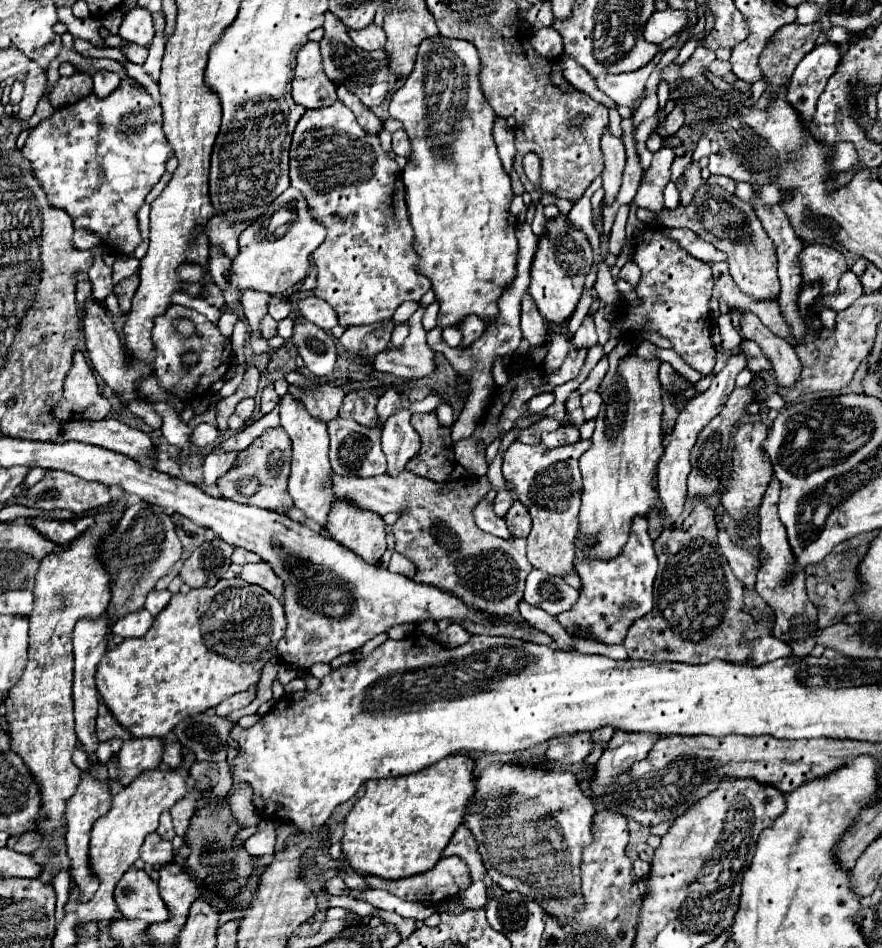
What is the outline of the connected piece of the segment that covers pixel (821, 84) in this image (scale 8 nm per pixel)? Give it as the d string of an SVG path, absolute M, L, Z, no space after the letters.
M826 41L822 45L816 45L816 49L808 53L808 57L804 57L796 67L794 79L786 91L786 101L798 111L804 127L808 127L812 121L818 97L836 71L840 59L842 57L838 45Z

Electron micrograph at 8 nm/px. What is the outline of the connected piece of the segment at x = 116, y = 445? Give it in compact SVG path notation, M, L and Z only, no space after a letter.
M102 419L102 421L70 421L60 431L64 441L80 441L96 447L104 447L116 453L122 453L130 459L136 459L146 465L154 465L156 459L152 459L148 453L154 451L152 439L132 429L116 419Z

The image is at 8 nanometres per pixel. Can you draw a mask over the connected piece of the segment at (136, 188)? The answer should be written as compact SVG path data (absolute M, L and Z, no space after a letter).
M126 77L118 85L116 93L104 99L92 93L42 119L34 129L30 129L22 155L28 159L34 177L48 195L50 205L64 209L72 217L74 229L90 229L100 233L106 239L106 245L116 253L132 253L142 241L136 211L144 205L146 195L164 175L166 161L174 155L174 151L162 133L160 103L154 101L142 85Z

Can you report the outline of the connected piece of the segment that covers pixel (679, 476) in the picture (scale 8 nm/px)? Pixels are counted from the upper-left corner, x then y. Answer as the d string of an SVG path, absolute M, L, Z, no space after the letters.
M744 351L734 353L734 355L730 357L730 361L726 363L726 367L712 379L710 389L704 391L702 395L690 399L690 401L682 407L682 411L680 411L680 415L678 415L678 419L676 419L676 425L674 425L670 437L668 437L668 447L666 447L666 451L664 451L664 455L662 455L660 463L658 463L658 493L660 493L662 505L664 505L664 511L666 511L666 517L668 517L670 523L674 523L674 521L682 515L684 503L686 503L686 497L688 497L688 493L686 493L686 477L688 477L688 473L690 473L690 469L692 469L690 451L692 451L692 447L694 447L700 431L722 411L728 395L730 395L732 389L734 389L736 375L746 367L746 363L748 363L748 357L744 355Z

